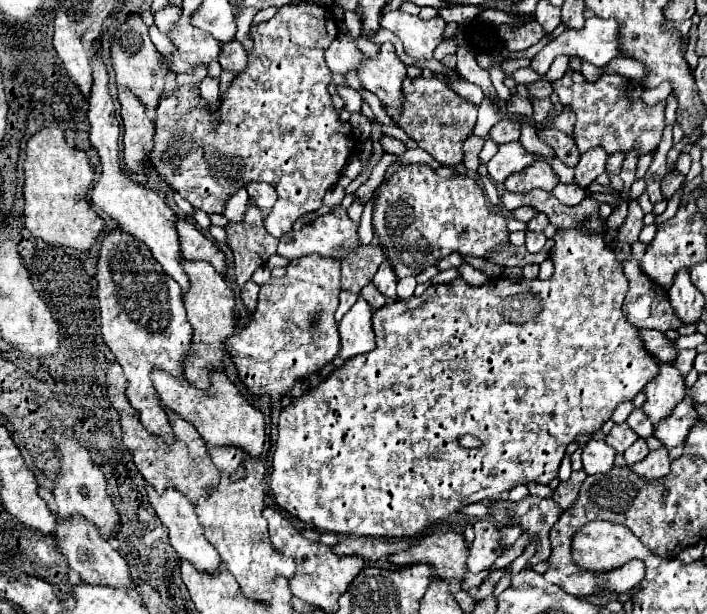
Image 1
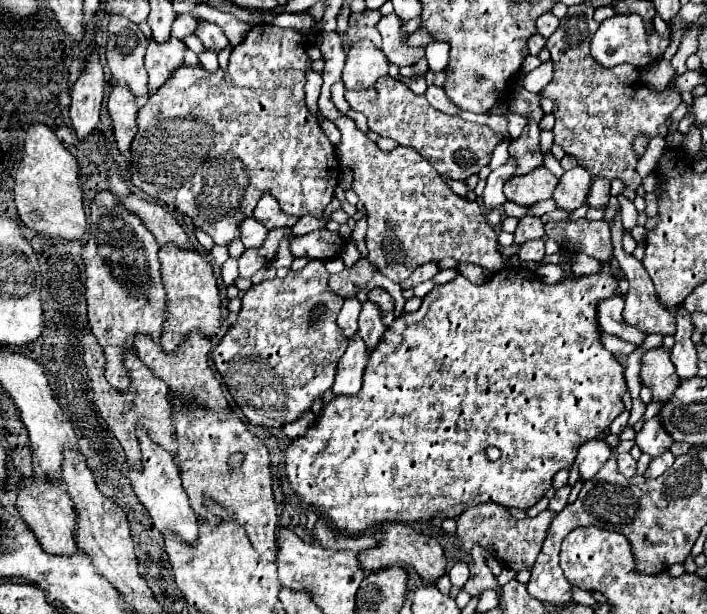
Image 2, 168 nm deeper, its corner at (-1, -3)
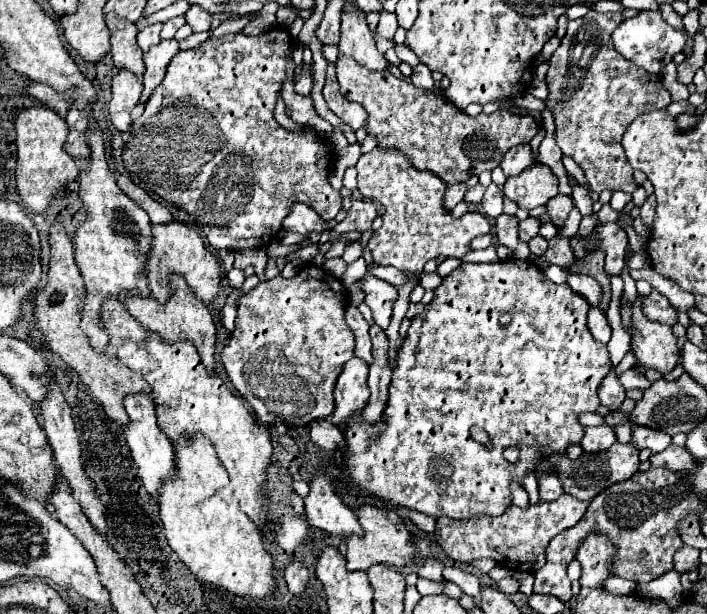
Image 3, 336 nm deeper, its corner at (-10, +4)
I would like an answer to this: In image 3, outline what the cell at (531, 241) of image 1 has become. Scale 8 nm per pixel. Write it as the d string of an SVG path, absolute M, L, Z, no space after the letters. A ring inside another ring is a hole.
M536 235L532 241L528 241L528 247L530 247L532 255L540 257L540 255L544 255L544 253L546 253L546 249L548 249L548 239L544 239L544 237Z

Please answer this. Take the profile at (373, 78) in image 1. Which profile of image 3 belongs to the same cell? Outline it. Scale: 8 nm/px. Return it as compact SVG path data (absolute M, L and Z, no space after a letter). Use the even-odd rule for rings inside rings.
M354 13L342 15L342 37L340 37L340 53L352 57L356 63L364 65L370 71L384 71L388 69L388 61L376 49L374 37L366 25L366 19Z

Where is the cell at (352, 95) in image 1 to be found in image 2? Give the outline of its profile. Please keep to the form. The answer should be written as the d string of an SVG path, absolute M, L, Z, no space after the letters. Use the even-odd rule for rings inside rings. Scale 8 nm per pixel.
M341 116L335 120L335 126L341 132L341 142L335 146L335 152L339 156L339 164L341 168L349 168L353 172L353 192L359 196L359 200L363 202L369 218L367 218L367 250L369 256L367 260L387 278L391 278L393 282L401 282L407 276L411 276L411 272L419 266L423 266L425 262L437 262L445 256L455 258L457 262L469 262L469 264L477 264L483 266L491 272L497 272L499 268L503 268L501 262L501 254L497 252L497 232L489 226L489 222L485 220L481 206L477 202L469 202L461 196L457 196L447 184L445 180L437 174L437 170L427 164L427 160L423 156L419 156L417 152L411 152L411 148L403 148L397 146L391 152L381 152L377 148L375 142L371 142L365 134L361 134L355 126L355 122L347 116Z

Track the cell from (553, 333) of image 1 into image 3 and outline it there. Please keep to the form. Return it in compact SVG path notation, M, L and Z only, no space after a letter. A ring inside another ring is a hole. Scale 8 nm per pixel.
M506 259L506 261L498 261L498 263L462 263L456 271L452 271L448 277L444 277L444 281L434 289L434 299L432 299L432 309L428 307L424 315L418 315L412 319L412 325L402 341L402 347L396 355L396 365L392 369L392 381L390 381L390 395L388 395L388 405L382 413L382 419L378 423L364 423L362 411L358 411L352 417L352 423L346 427L344 431L344 441L346 447L340 451L342 459L338 465L338 473L342 477L342 481L356 491L356 499L360 497L374 497L380 501L390 501L396 505L404 505L410 507L414 511L432 515L432 517L454 517L454 519L464 519L464 517L476 517L476 515L500 515L504 513L510 505L512 505L512 495L510 495L510 481L520 483L522 487L522 479L530 473L534 473L536 469L536 461L538 459L550 459L554 455L564 457L568 445L576 443L580 445L582 437L584 437L584 425L578 421L578 417L582 413L596 413L596 409L600 407L600 399L598 399L598 387L604 381L604 377L614 371L614 365L610 361L610 353L606 349L604 343L598 343L590 329L588 329L588 309L590 303L584 297L578 297L578 293L574 293L568 283L562 285L554 285L540 267L536 267L532 261L522 261L522 259ZM510 313L512 321L508 325L500 325L500 315ZM478 425L482 427L488 437L490 437L490 447L478 443L472 439L470 435L470 427ZM366 435L366 451L364 451L364 459L356 459L354 457L354 449L356 449L356 441ZM514 445L518 447L520 455L516 463L508 463L502 457L504 447Z

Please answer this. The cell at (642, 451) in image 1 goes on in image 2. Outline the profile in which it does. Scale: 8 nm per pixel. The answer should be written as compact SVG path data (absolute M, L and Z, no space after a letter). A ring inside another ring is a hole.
M619 454L619 458L617 458L617 466L619 466L619 472L623 474L623 476L627 476L627 478L631 478L633 474L635 474L635 460L631 458L631 454Z

